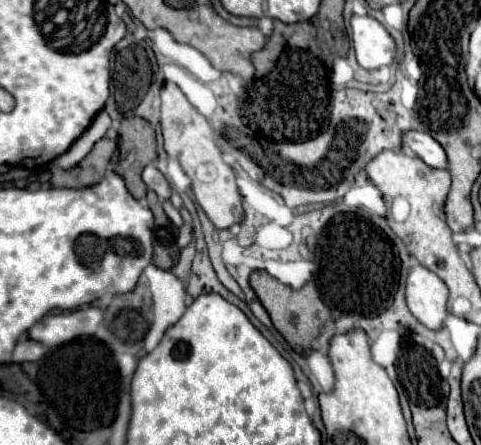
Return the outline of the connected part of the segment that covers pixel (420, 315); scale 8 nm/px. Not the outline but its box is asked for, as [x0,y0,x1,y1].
[405,264,447,330]

